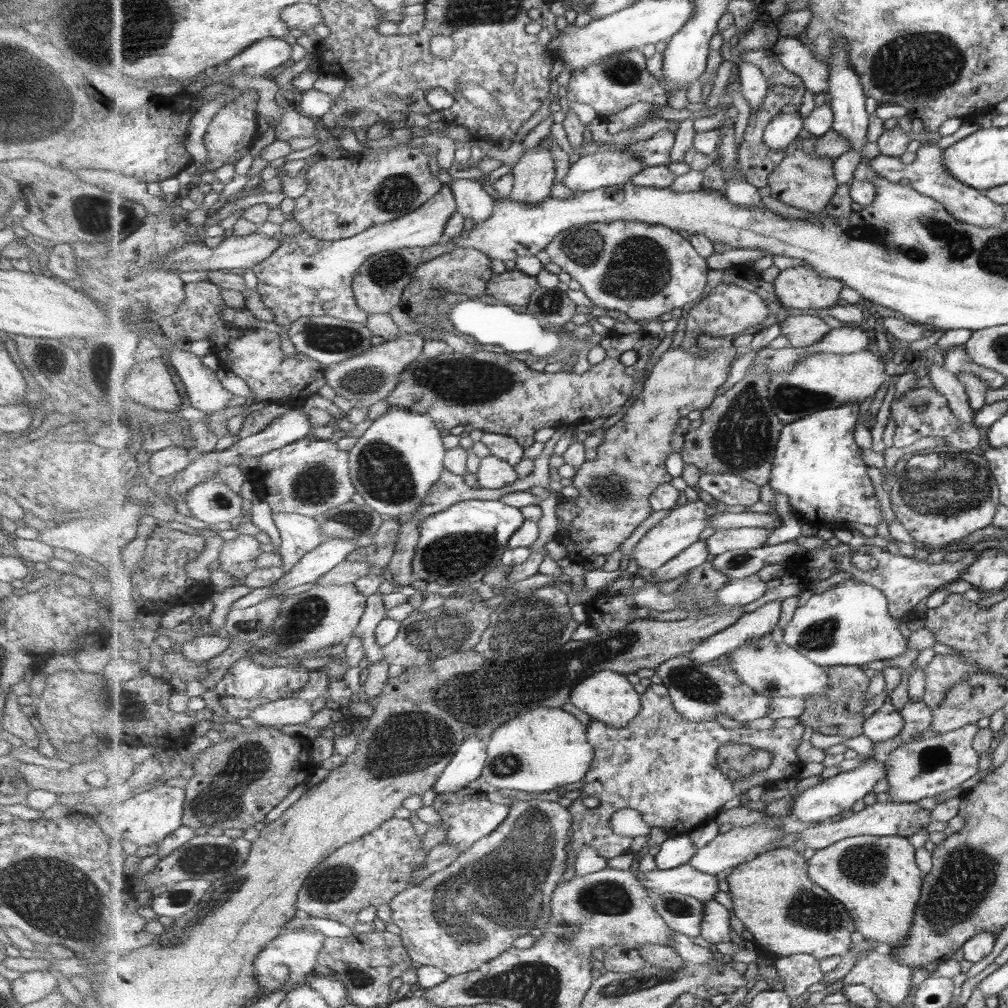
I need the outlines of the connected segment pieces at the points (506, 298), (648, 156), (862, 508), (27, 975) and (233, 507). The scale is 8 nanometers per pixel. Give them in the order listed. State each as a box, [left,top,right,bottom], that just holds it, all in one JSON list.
[[488,270,540,306],[625,130,675,167],[770,402,883,528],[10,969,56,1006],[186,479,245,525]]

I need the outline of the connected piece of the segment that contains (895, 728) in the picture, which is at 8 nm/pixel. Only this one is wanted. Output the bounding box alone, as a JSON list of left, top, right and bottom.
[864,697,904,742]

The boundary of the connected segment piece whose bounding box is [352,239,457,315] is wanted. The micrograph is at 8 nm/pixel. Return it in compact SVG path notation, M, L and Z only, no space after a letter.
M443 239L443 241L429 248L401 248L370 256L368 262L364 263L364 266L356 274L352 284L357 304L369 315L377 312L389 313L396 306L402 304L403 292L409 286L417 266L442 254L450 253L453 249L457 249L454 241Z

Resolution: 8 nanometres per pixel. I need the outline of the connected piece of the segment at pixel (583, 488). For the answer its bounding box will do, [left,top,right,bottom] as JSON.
[555,315,739,563]

